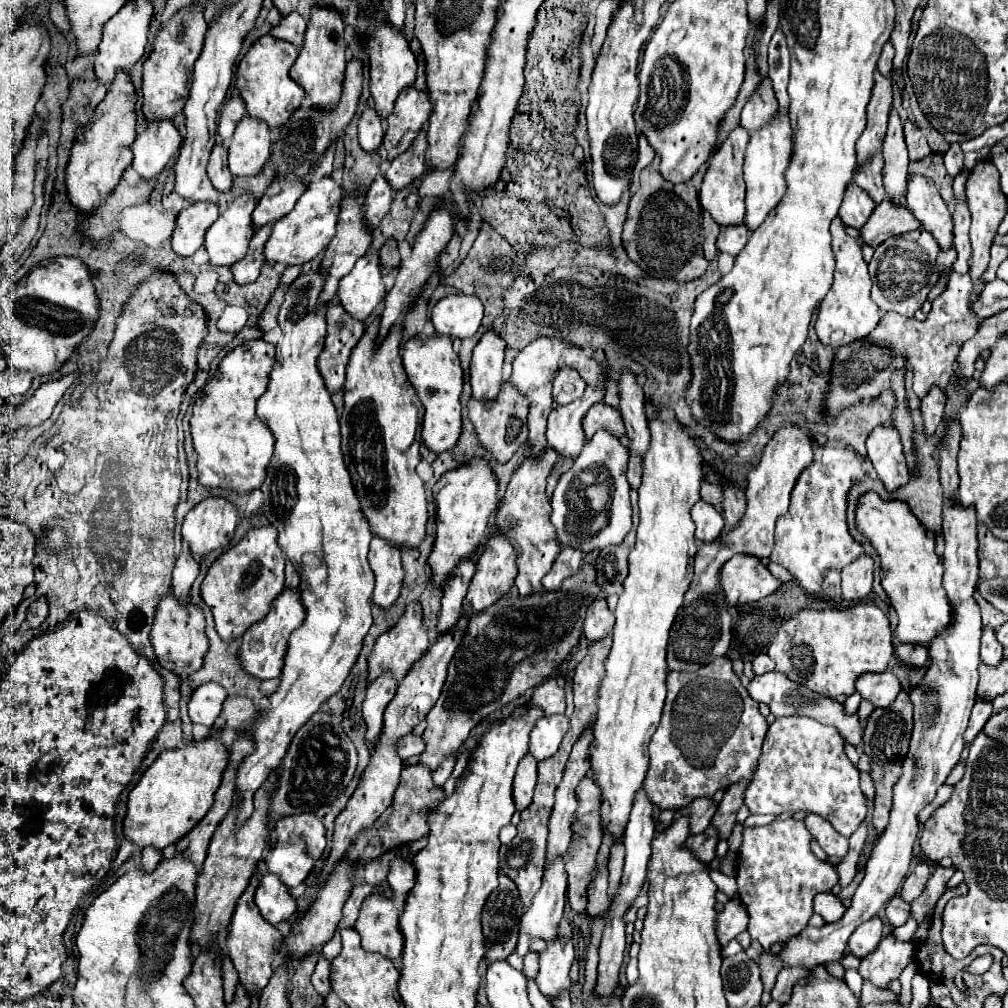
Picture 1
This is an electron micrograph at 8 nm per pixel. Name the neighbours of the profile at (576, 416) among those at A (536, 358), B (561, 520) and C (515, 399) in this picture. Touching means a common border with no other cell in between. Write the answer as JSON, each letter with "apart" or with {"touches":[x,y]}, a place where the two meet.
{"A":{"touches":[546,425]},"B":{"touches":[580,450]},"C":"apart"}

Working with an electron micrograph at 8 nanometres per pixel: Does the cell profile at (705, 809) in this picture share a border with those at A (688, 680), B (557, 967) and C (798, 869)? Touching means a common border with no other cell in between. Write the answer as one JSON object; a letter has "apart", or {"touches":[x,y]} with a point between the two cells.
{"A":{"touches":[693,800]},"B":"apart","C":"apart"}

